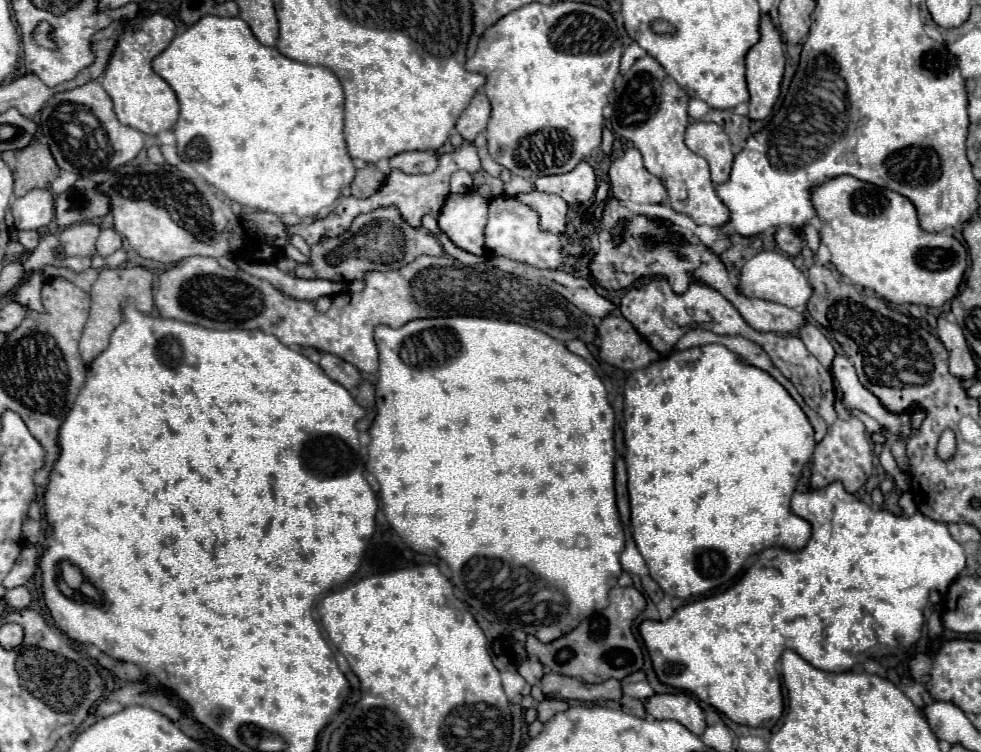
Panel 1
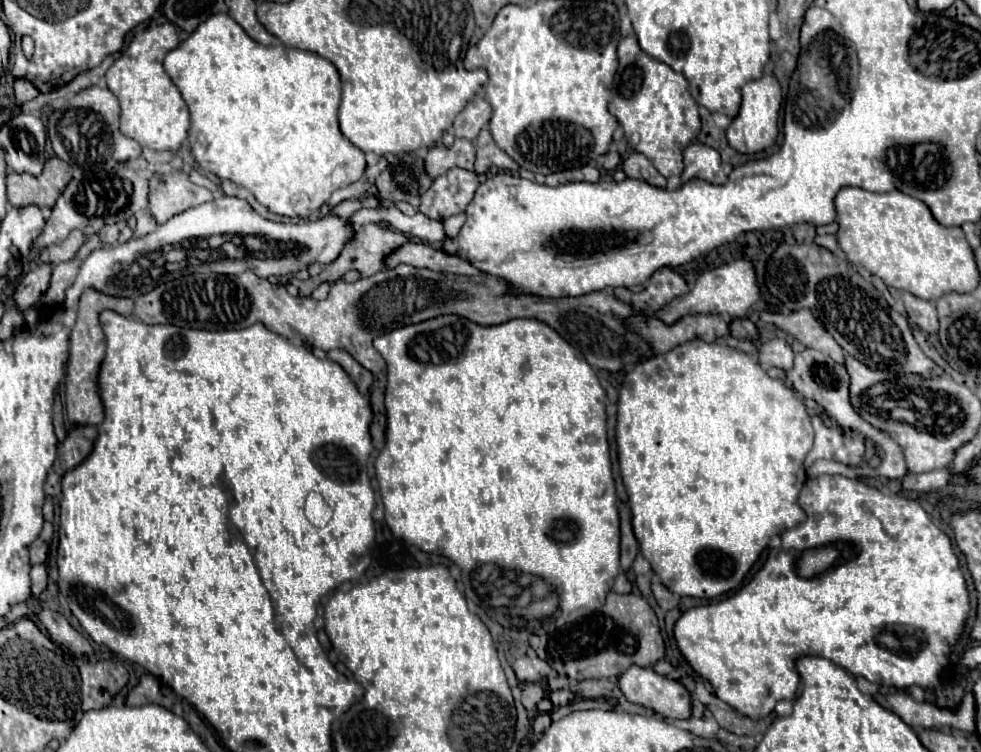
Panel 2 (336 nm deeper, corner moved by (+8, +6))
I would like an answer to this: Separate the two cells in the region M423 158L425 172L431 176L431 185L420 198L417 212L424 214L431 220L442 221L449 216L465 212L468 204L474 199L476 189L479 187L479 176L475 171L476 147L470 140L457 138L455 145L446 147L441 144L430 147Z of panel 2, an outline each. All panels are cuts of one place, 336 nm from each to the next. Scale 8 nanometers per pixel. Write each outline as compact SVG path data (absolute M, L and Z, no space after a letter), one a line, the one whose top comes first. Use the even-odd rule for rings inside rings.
M457 138L455 145L446 147L441 144L430 147L426 156L423 158L425 163L425 172L436 179L445 174L452 167L475 171L476 147L470 140Z
M452 167L451 170L440 175L431 181L431 185L420 198L417 212L424 214L431 220L442 221L449 216L465 212L468 204L474 199L476 189L479 187L479 176L476 171L464 170L459 167Z

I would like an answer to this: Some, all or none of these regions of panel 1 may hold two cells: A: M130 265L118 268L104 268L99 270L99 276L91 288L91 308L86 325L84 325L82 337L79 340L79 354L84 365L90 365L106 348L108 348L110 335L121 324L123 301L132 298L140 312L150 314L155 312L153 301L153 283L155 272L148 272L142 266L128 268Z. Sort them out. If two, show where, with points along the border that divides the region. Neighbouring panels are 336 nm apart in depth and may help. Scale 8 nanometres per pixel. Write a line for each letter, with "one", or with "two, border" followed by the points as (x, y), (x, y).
A: one

